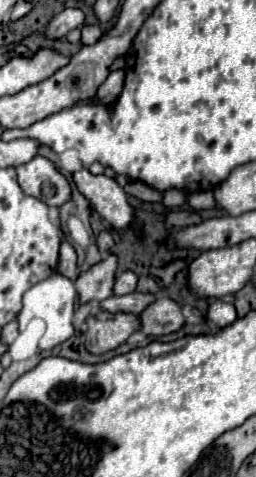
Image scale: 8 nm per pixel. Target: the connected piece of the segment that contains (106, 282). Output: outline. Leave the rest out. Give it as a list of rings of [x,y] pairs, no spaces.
[[[108,256],[104,262],[94,264],[90,270],[80,272],[76,284],[76,290],[80,292],[80,302],[90,300],[106,300],[114,292],[114,272],[116,272],[116,256]]]

